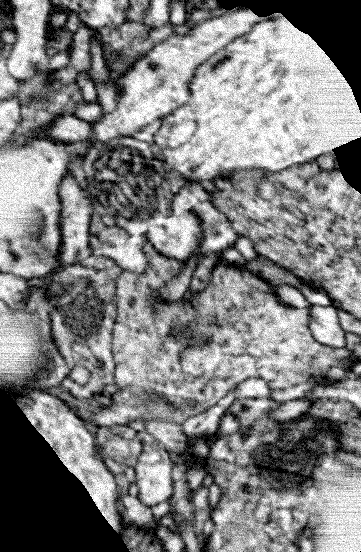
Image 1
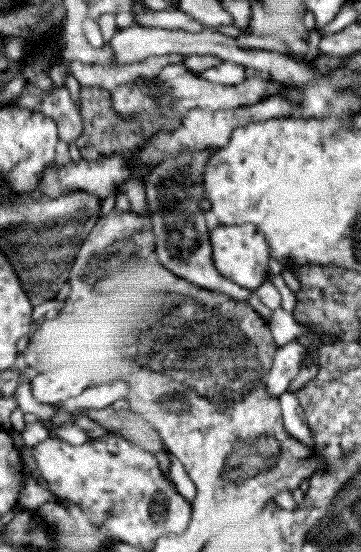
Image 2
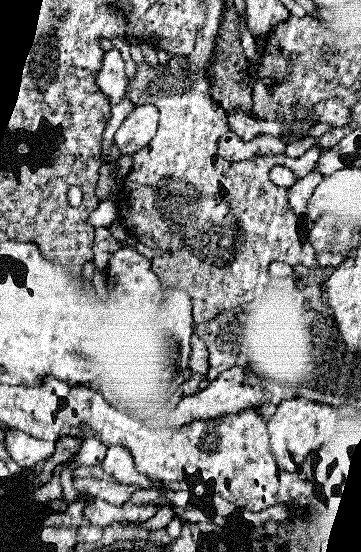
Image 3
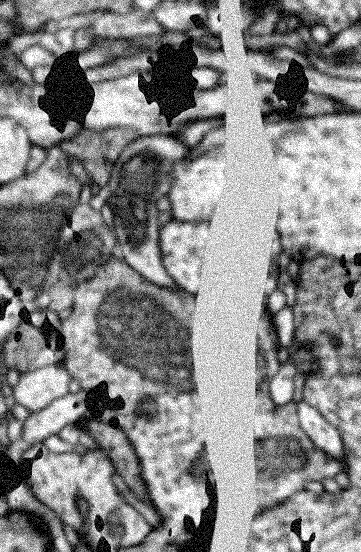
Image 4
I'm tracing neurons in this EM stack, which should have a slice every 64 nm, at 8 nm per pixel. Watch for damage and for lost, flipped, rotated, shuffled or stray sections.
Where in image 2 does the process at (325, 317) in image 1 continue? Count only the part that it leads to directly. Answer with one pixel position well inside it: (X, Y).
(286, 364)

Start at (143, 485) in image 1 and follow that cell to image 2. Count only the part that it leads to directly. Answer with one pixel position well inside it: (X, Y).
(53, 386)

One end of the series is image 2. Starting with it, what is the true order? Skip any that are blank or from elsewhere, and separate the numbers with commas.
2, 4, 3, 1

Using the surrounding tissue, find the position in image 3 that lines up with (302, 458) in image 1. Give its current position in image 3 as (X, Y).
(265, 64)

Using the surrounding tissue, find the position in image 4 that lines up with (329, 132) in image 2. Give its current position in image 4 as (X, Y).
(352, 135)

